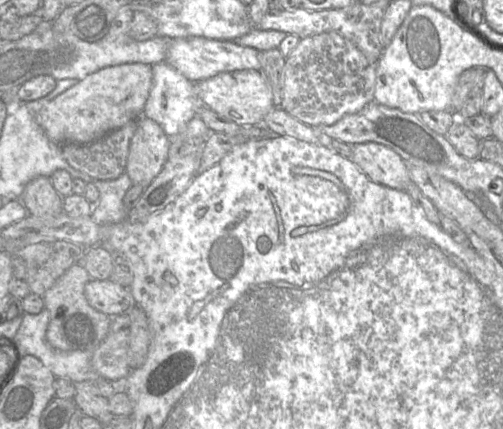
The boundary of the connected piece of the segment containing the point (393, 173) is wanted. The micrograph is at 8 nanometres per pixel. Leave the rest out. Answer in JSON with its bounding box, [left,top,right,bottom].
[351,142,410,191]

